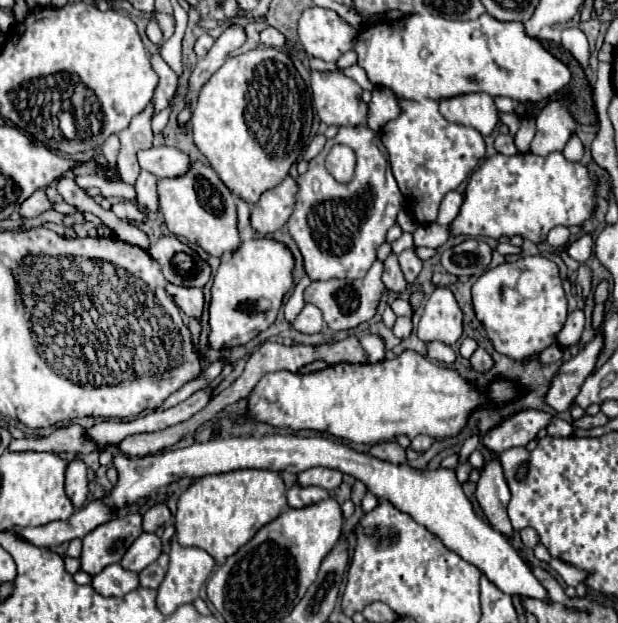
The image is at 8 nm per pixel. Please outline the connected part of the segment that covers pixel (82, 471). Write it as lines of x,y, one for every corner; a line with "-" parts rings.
73,460
65,470
65,492
75,508
81,508
87,500
87,466
83,460

